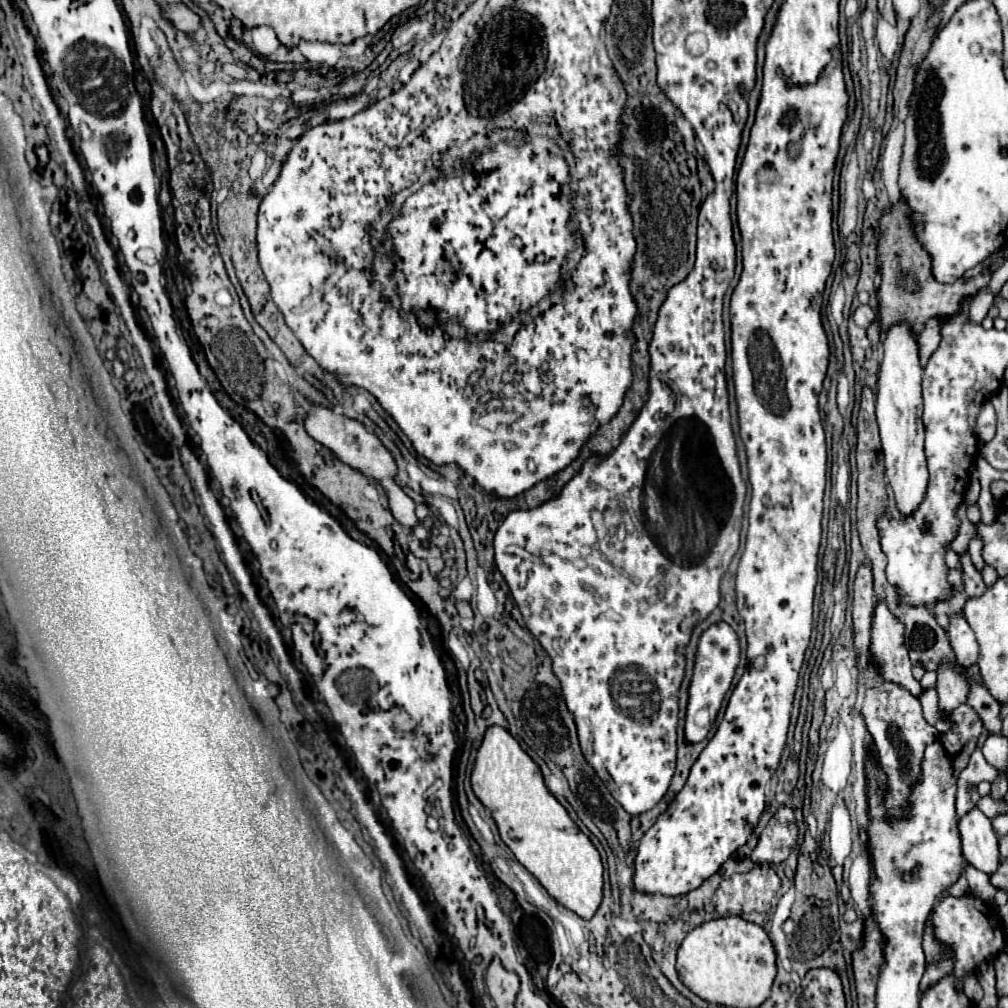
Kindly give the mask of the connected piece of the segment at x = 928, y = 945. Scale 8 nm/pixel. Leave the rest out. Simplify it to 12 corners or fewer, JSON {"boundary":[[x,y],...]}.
{"boundary":[[934,926],[924,928],[926,972],[920,994],[954,970],[954,952]]}

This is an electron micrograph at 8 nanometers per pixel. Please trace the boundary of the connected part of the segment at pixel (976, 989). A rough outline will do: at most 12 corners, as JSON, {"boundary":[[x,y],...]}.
{"boundary":[[974,974],[964,978],[964,994],[972,1004],[982,1000],[982,986]]}

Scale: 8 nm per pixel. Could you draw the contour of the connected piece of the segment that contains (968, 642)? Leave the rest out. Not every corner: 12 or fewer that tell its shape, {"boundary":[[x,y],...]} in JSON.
{"boundary":[[952,614],[948,640],[960,666],[978,660],[978,642],[964,614]]}

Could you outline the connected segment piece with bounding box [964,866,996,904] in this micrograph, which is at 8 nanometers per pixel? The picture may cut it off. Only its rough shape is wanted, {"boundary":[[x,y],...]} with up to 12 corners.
{"boundary":[[966,866],[970,894],[988,904],[996,888],[980,870]]}

